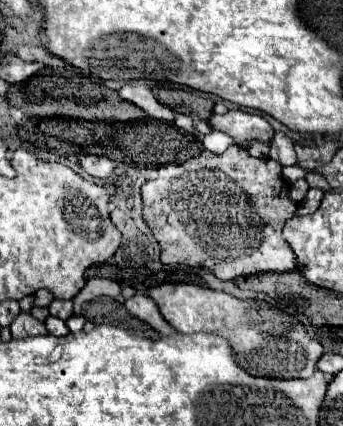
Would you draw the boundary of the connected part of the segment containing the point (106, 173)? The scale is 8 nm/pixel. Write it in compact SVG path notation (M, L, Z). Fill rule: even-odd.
M83 156L81 166L87 170L87 174L97 176L97 178L109 178L111 172L115 170L115 162L109 160L107 156Z

